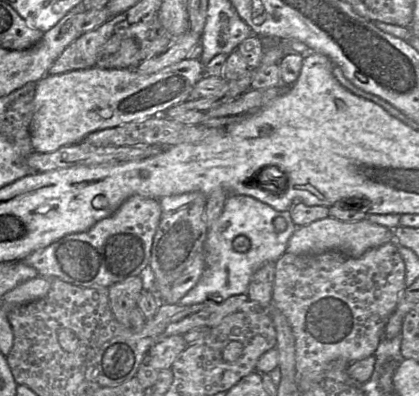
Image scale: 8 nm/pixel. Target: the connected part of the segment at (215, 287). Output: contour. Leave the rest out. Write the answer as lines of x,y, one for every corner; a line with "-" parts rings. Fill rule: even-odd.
230,194
220,217
208,229
207,238
202,252
205,254
205,271
197,284
180,300
182,306
195,305
207,300
215,300
217,303
224,302
234,295
246,294
249,284
255,272
267,263
276,261
287,252
288,242
298,227
292,220
290,211
277,211
270,205
246,195
-
283,217
286,228
276,231
273,225
274,219
-
238,236
246,236
251,247
246,252
238,252
234,249
233,242

